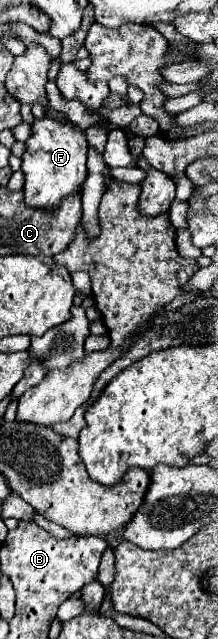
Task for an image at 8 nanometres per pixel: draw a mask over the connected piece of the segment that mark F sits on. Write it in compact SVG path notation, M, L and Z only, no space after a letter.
M52 116L36 118L30 124L32 136L24 142L26 152L22 156L22 172L26 176L24 196L26 204L34 208L52 208L60 204L60 200L72 192L80 192L80 184L86 180L86 158L88 158L88 142L84 130L72 124L62 124L60 120L52 120Z

